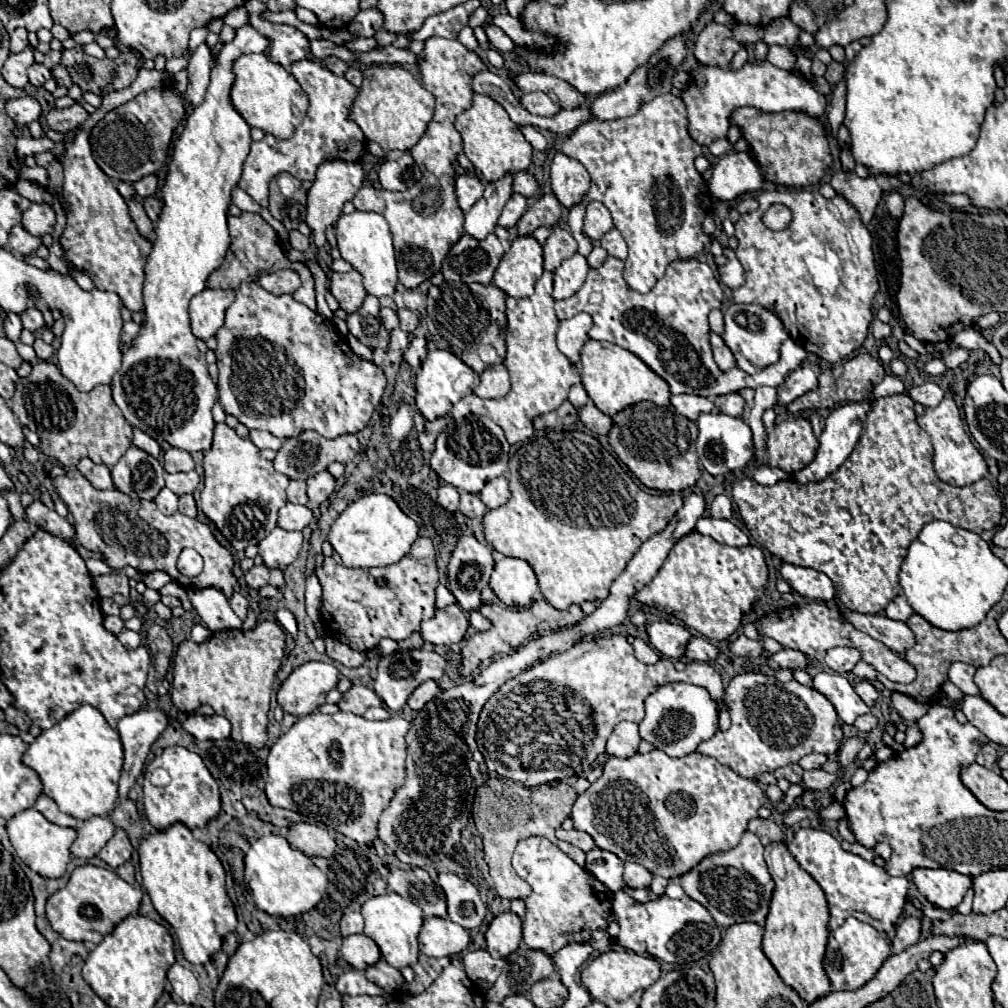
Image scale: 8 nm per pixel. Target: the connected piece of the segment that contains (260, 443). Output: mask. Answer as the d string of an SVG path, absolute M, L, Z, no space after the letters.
M251 430L251 442L257 448L271 448L271 450L279 450L281 448L281 440L271 436L269 432L259 432L259 430Z

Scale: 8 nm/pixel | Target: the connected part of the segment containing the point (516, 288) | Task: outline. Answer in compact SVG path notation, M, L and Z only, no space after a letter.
M517 236L503 254L493 284L511 298L527 298L543 274L543 248L531 236Z

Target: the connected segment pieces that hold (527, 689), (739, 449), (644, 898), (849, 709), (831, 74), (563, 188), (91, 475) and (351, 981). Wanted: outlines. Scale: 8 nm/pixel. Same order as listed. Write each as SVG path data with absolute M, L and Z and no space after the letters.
M615 634L583 640L583 644L577 644L575 648L571 648L571 652L551 656L543 664L535 664L535 668L529 668L527 672L511 678L485 702L477 724L479 752L483 754L485 764L491 772L497 772L499 776L519 782L527 788L563 780L569 776L579 776L581 772L593 768L589 764L605 754L605 742L619 722L631 720L639 724L639 720L643 720L643 700L647 698L647 692L653 692L659 684L669 682L689 682L695 686L703 686L719 704L719 708L725 706L721 676L705 662L689 662L685 670L679 672L669 658L661 658L657 664L639 662L633 654L633 646L625 640L625 636Z
M709 412L699 416L697 420L699 438L697 438L697 454L703 468L713 474L725 474L737 468L743 468L753 458L753 442L751 442L751 428L743 418L727 416L723 412Z
M625 886L623 888L623 892L631 898L631 900L635 900L635 902L649 902L649 900L657 900L657 898L661 898L661 896L657 896L657 894L653 894L649 888L643 888L643 890L635 890L635 888L629 888L629 886Z
M817 672L813 676L813 688L831 700L843 724L853 724L857 716L869 712L869 706L859 700L847 678L837 672Z
M831 62L831 64L827 66L825 80L827 80L831 86L835 86L835 84L843 78L843 72L845 72L845 66L843 66L843 64L839 64L839 62Z
M557 152L551 162L551 188L557 200L563 206L571 208L573 204L581 202L581 198L587 194L589 174L579 160Z
M83 458L83 460L77 464L77 468L79 468L79 472L81 472L95 488L99 488L99 490L113 490L113 488L115 488L115 484L113 484L113 480L111 480L111 472L109 472L109 468L107 468L105 464L95 464L95 462L91 462L89 458Z
M347 970L337 978L337 990L341 994L349 994L349 996L359 996L359 994L369 994L369 996L387 996L387 992L383 988L379 988L377 984L373 984L371 980L365 978L365 974L361 970Z

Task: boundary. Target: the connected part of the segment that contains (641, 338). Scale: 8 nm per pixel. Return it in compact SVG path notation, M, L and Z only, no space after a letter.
M607 256L601 268L589 270L585 284L571 298L555 302L555 312L559 320L571 318L579 312L591 314L595 324L589 330L589 336L593 340L617 344L639 356L657 376L669 384L671 394L697 394L715 398L719 394L737 392L745 386L779 386L787 372L803 364L807 350L789 338L779 348L779 360L755 376L745 374L737 366L731 372L719 372L711 356L707 314L713 308L721 308L721 302L723 288L715 280L713 270L699 260L671 262L651 292L639 294L627 286L623 278L623 262L615 256Z

